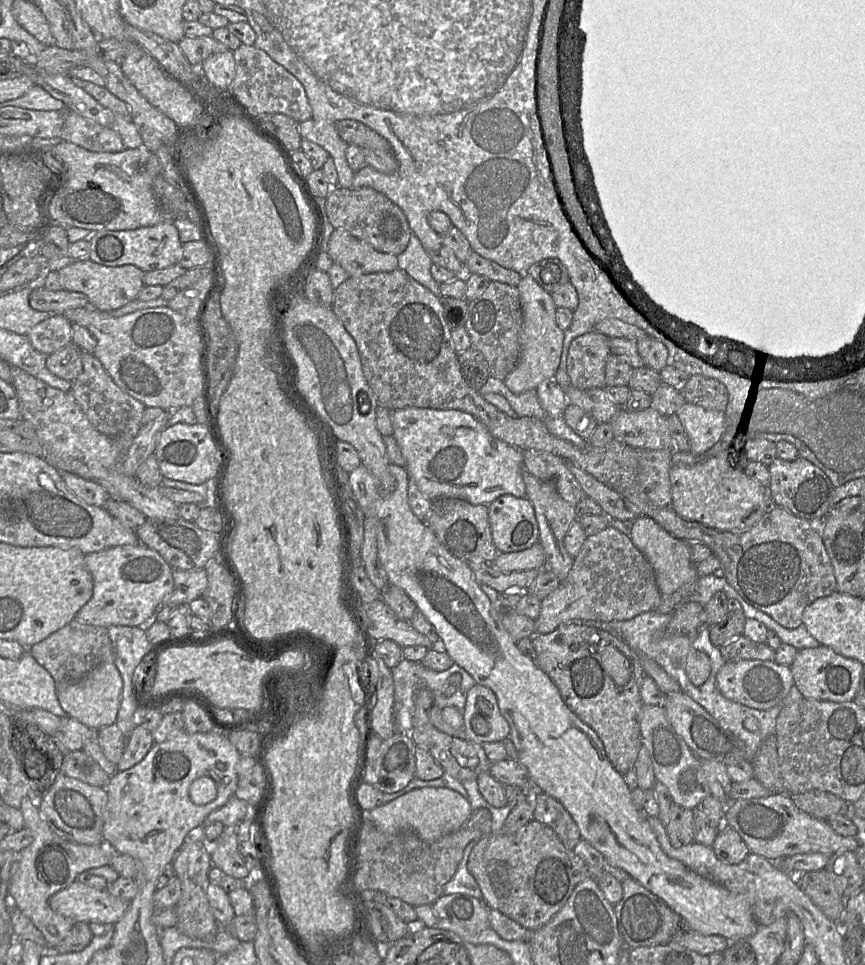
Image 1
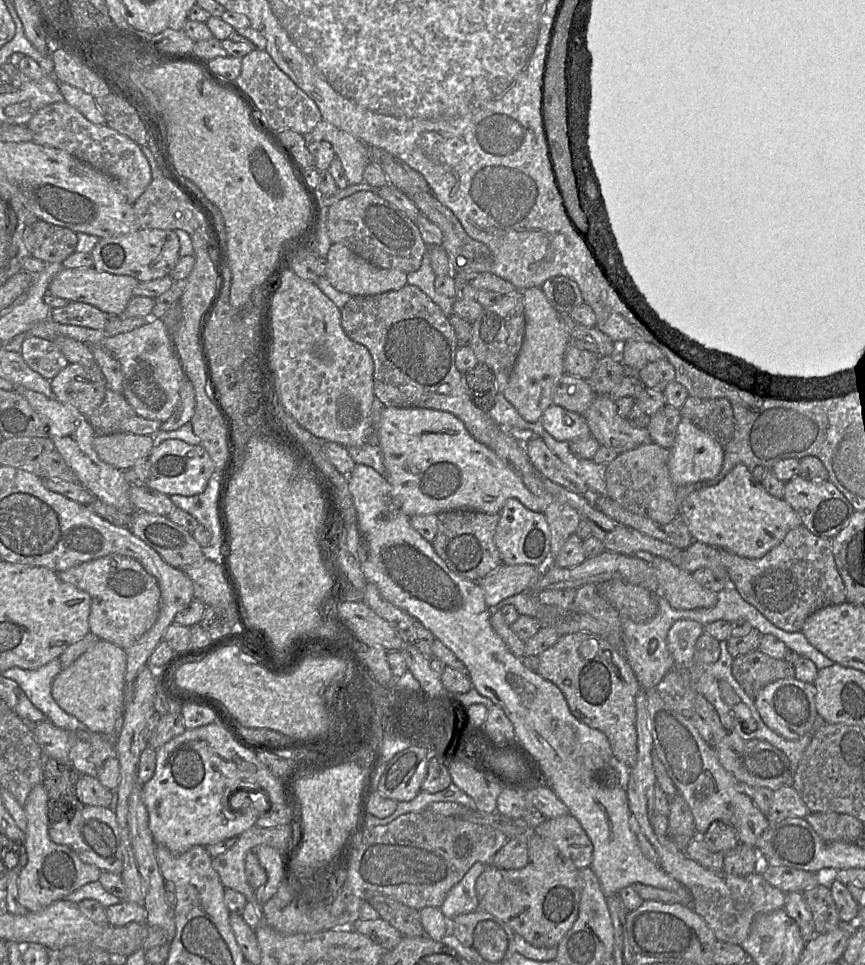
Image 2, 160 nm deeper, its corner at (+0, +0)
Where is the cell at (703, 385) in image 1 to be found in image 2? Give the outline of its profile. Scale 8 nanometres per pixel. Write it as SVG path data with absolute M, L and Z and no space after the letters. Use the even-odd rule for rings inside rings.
M689 395L680 411L683 417L689 418L722 445L733 437L734 414L727 399L700 399Z

